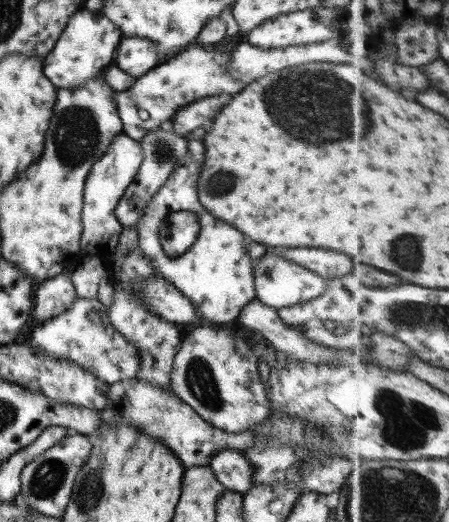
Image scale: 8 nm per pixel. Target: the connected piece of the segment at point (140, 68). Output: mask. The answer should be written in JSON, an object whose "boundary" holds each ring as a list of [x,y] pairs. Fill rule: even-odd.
{"boundary":[[[123,37],[117,46],[113,65],[137,79],[162,62],[157,44],[149,38]]]}

